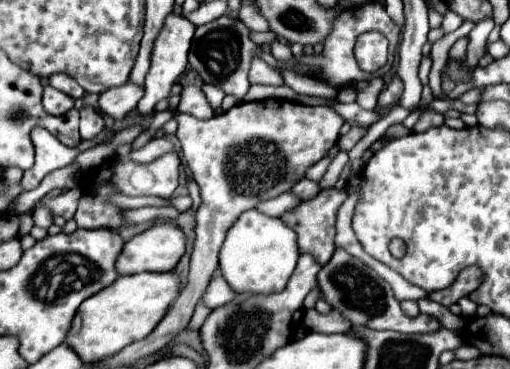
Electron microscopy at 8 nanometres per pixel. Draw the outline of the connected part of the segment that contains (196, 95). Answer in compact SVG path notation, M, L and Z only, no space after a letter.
M188 71L182 81L184 85L184 91L182 91L182 99L180 99L180 105L178 105L178 111L180 113L188 113L192 117L198 117L198 119L208 119L208 117L214 117L214 109L210 107L206 95L202 93L202 81L198 79L196 71Z

